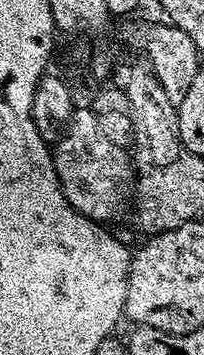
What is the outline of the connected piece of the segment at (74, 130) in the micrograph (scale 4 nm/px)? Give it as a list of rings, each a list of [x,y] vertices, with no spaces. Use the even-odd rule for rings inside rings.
[[[91,109],[77,110],[72,118],[68,120],[63,128],[64,136],[57,141],[56,147],[51,148],[52,164],[56,175],[60,179],[60,187],[68,203],[80,215],[86,216],[101,225],[107,224],[107,219],[112,219],[124,207],[124,202],[131,200],[134,195],[134,159],[127,154],[125,148],[114,145],[110,137],[106,135],[103,128],[94,117]]]

